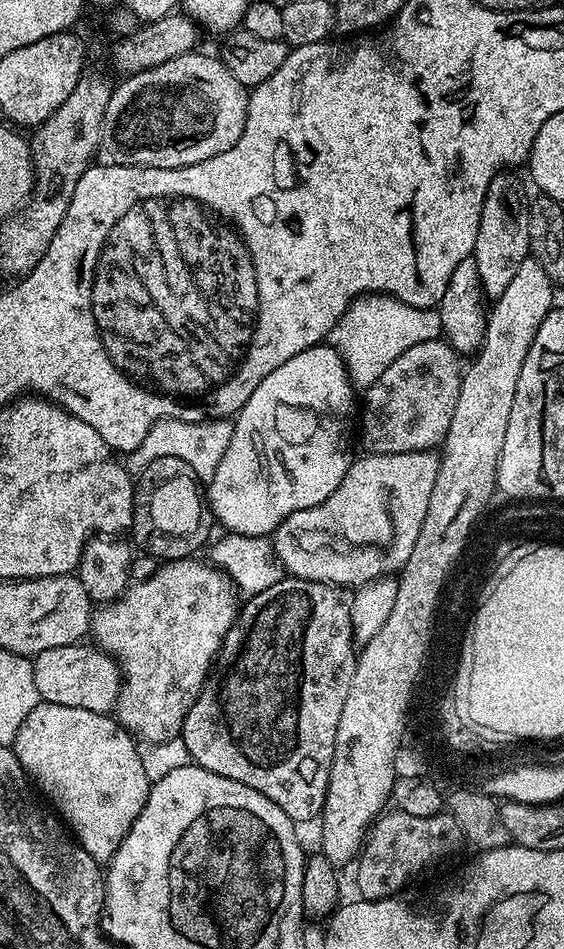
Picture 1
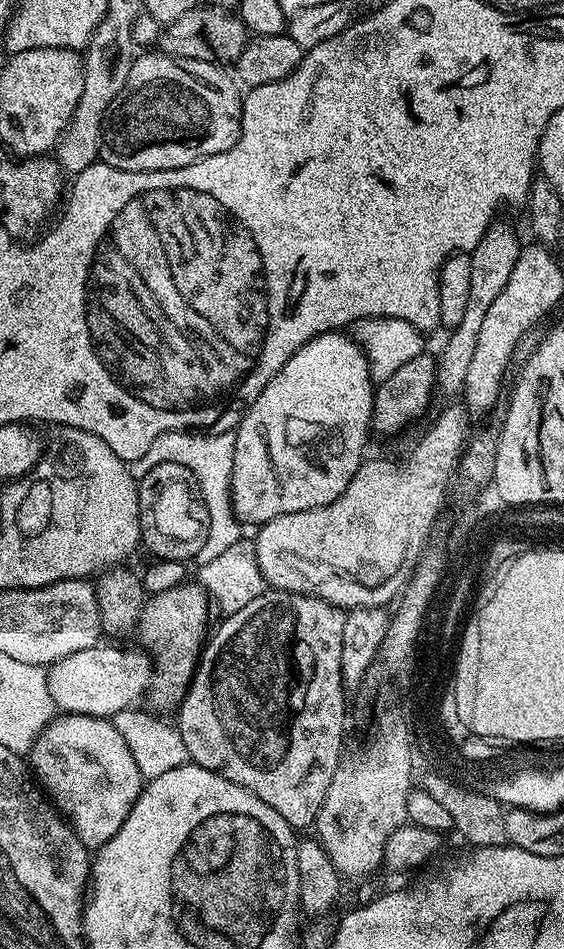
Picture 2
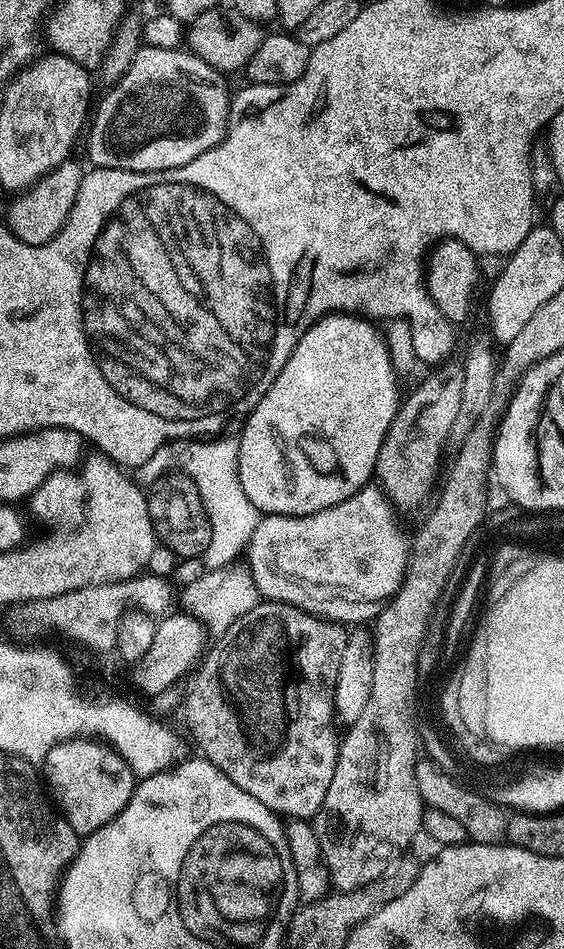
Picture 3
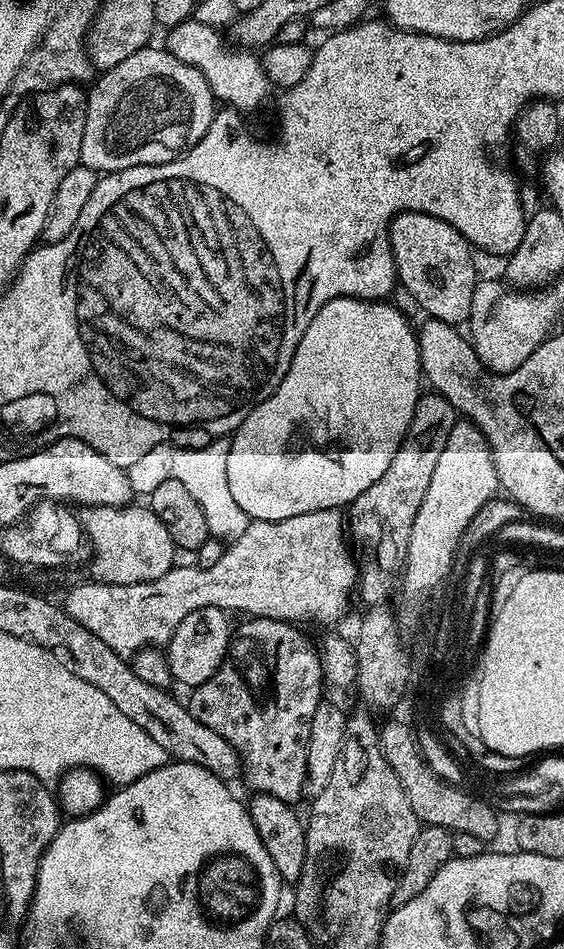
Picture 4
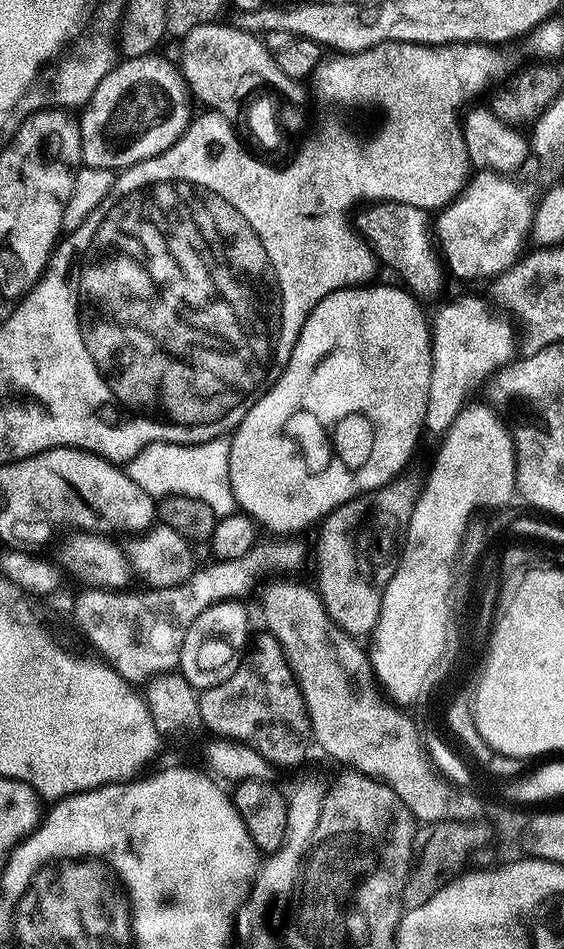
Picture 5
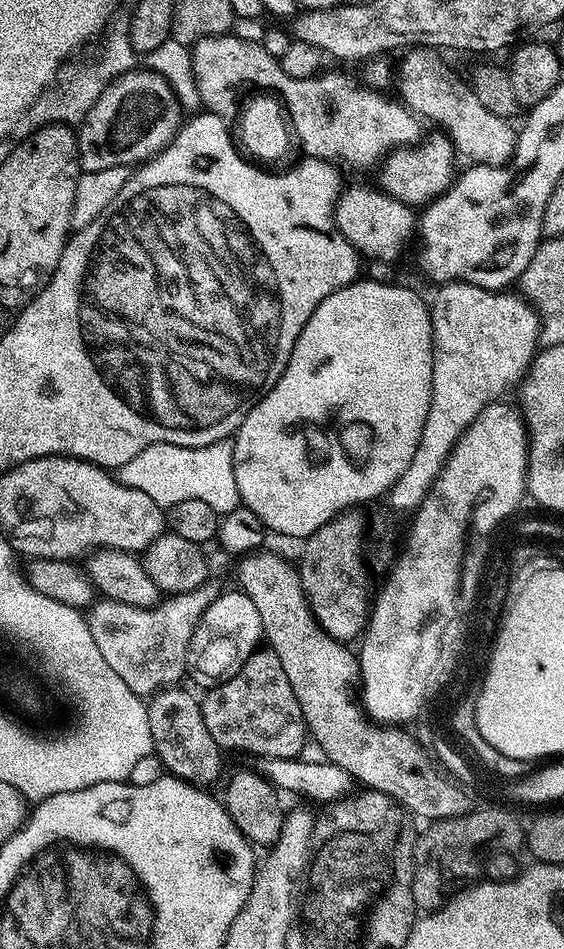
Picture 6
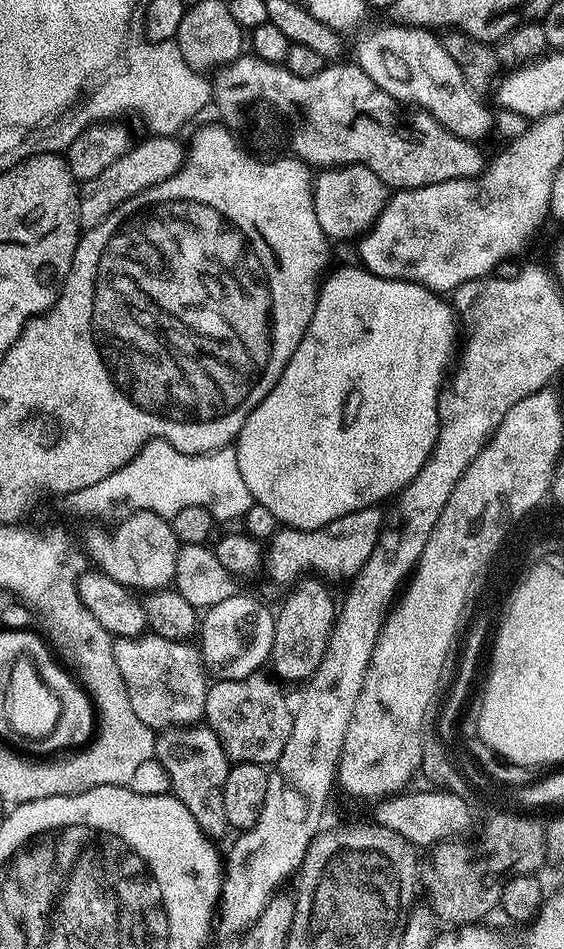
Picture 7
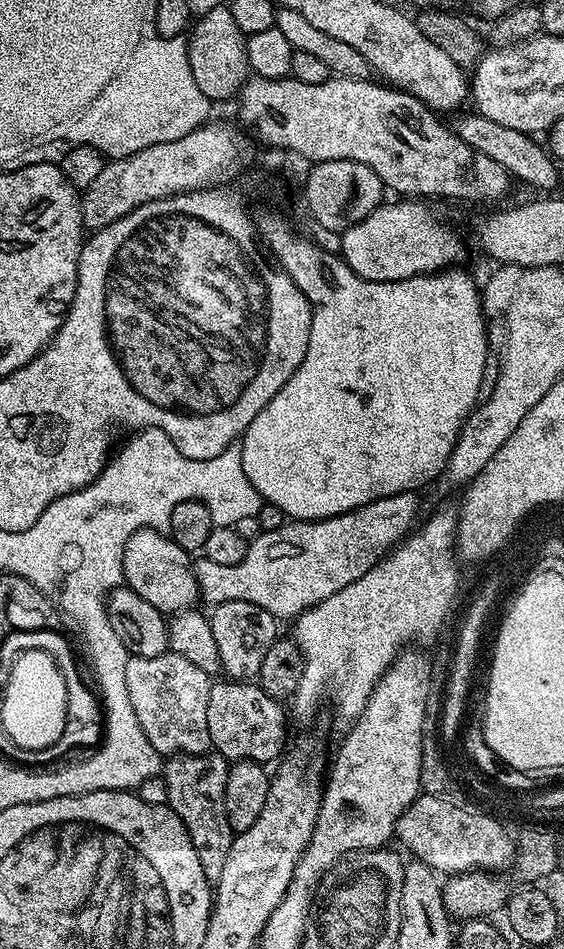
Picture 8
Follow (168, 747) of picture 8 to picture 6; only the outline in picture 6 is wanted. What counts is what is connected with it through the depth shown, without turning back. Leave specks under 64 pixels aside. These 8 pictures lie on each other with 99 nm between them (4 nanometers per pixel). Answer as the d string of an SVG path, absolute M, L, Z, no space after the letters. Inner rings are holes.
M205 586L190 592L183 592L177 596L169 595L154 608L139 608L138 606L126 606L117 600L99 599L87 609L86 619L90 626L90 635L102 658L106 658L106 666L134 690L141 698L152 698L165 689L179 685L183 678L184 671L189 671L188 647L192 641L192 635L196 629L196 623L202 618L202 614L210 607L212 601L218 595L217 589L212 586Z

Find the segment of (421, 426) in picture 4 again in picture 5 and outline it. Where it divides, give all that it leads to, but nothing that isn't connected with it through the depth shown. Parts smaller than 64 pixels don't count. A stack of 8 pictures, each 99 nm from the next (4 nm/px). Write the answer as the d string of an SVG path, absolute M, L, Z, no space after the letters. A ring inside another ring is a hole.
M401 474L389 484L383 484L367 498L357 498L338 506L318 525L316 536L316 581L314 587L320 593L320 601L326 606L328 617L341 630L353 638L367 637L378 622L382 606L382 594L386 582L394 578L394 570L400 561L402 537L405 535L416 500L420 496L421 481L409 474Z

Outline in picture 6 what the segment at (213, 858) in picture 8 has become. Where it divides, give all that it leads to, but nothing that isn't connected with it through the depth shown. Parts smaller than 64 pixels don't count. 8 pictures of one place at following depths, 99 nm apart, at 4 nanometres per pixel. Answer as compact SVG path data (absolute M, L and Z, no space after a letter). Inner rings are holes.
M173 686L147 701L154 756L168 767L165 769L177 780L185 780L195 786L208 786L204 784L212 784L220 776L222 749L214 742L210 730L206 730L200 700L180 690Z

